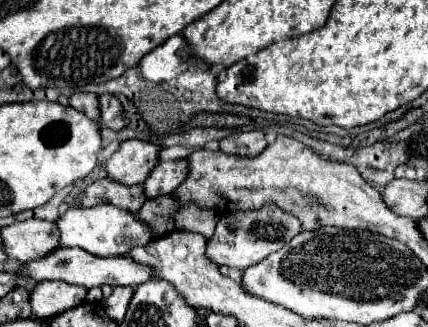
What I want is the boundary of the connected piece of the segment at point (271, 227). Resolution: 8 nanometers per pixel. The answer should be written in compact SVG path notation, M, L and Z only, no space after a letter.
M272 204L266 208L260 208L258 212L226 214L218 220L216 232L214 232L212 240L208 242L206 256L216 266L246 270L246 268L258 264L260 260L264 260L268 254L282 248L298 232L302 232L298 220L294 220L294 216L290 216L288 212L278 212L278 208L274 208Z

